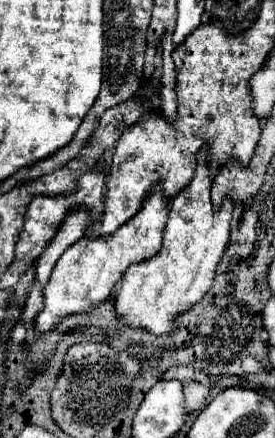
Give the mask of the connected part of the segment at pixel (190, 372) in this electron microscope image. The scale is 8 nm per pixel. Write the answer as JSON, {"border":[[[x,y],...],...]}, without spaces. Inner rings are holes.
{"border":[[[173,366],[163,374],[163,380],[179,380],[183,384],[185,404],[189,412],[205,406],[211,390],[211,376],[207,376],[203,370],[193,366]]]}

